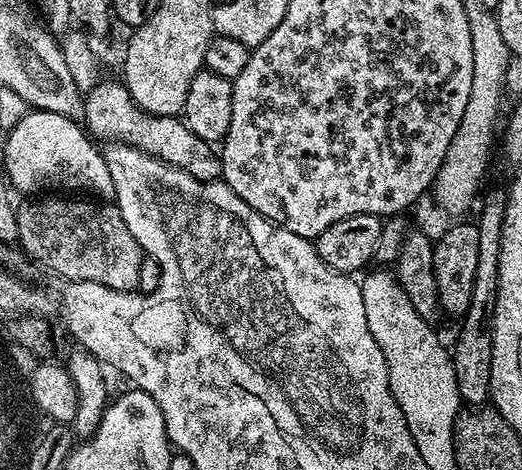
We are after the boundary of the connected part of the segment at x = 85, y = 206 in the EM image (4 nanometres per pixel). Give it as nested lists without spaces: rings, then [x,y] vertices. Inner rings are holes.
[[[36,197],[16,207],[19,246],[24,246],[42,266],[49,267],[56,275],[61,275],[61,280],[64,281],[94,281],[115,291],[134,291],[141,286],[140,274],[144,271],[146,256],[138,241],[134,241],[134,233],[126,229],[126,221],[122,221],[122,213],[115,205],[108,201],[93,201],[88,197],[44,198],[48,197]]]

